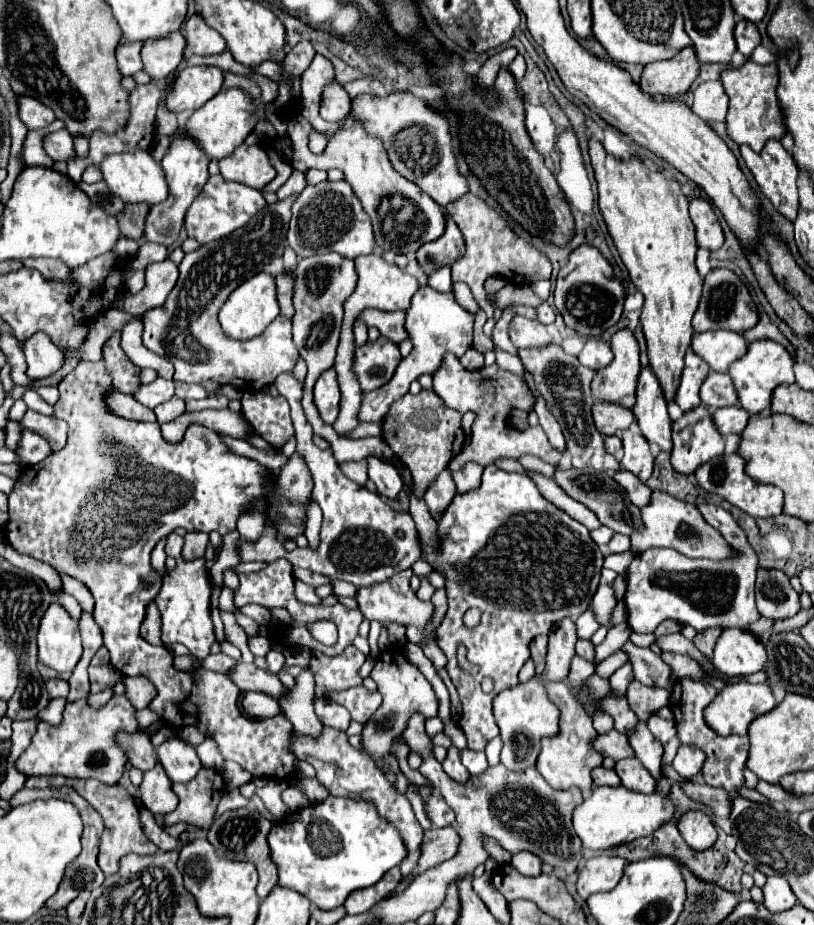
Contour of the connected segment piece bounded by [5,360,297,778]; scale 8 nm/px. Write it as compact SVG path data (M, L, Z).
M103 360L81 362L59 384L55 416L67 422L69 442L61 452L53 452L41 464L23 468L15 490L9 496L9 524L5 526L5 536L17 552L47 562L57 572L69 574L89 588L95 598L95 622L103 630L105 648L111 654L111 666L123 676L145 676L157 686L157 696L149 708L153 708L165 722L177 728L195 724L205 736L215 738L225 760L241 764L251 774L289 778L297 758L289 752L289 736L293 728L289 720L285 720L285 714L267 720L245 718L237 706L241 692L225 674L203 668L197 670L197 674L179 672L173 668L173 654L167 648L151 646L139 634L147 606L155 600L161 588L161 576L151 566L155 544L177 526L185 526L187 532L217 530L221 536L235 530L239 516L253 510L255 500L265 498L269 470L251 458L233 454L221 440L219 432L201 424L191 424L183 442L165 444L157 424L133 422L107 412L103 394L109 388L111 382Z

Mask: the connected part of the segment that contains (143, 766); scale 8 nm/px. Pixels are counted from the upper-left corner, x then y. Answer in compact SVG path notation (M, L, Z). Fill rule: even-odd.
M141 730L135 732L133 736L117 736L117 740L121 744L125 744L125 752L129 756L129 762L139 768L141 772L147 772L151 770L155 764L157 764L157 754L155 754L155 748L149 740L149 736L145 736Z

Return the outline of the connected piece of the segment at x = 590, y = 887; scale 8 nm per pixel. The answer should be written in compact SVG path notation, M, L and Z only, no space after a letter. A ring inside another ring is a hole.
M595 856L589 858L587 864L579 870L577 878L577 892L583 898L589 898L595 892L613 890L623 878L623 870L627 866L625 858L617 856Z

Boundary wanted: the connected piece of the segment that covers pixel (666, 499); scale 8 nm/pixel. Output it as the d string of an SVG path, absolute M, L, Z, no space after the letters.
M653 490L649 504L641 508L641 518L643 518L643 530L633 532L629 536L633 554L643 552L645 548L673 548L685 554L687 558L711 558L711 560L721 560L733 554L725 538L713 526L709 526L705 518L699 516L695 504L677 500L667 492Z

